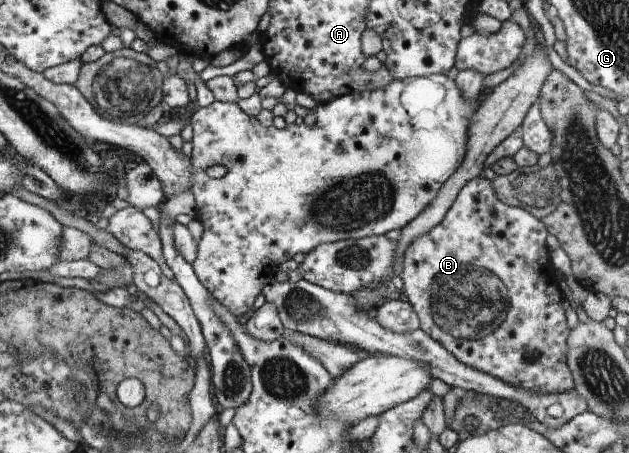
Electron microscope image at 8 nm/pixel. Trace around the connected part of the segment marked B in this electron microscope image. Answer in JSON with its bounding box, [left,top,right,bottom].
[400,175,574,394]

